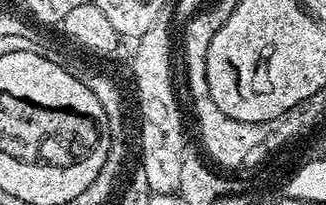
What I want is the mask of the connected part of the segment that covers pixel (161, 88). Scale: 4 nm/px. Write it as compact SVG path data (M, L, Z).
M159 21L137 40L134 51L134 83L138 86L138 111L142 114L142 167L178 167L178 151L187 132L182 127L182 111L174 96L170 76L170 31Z

